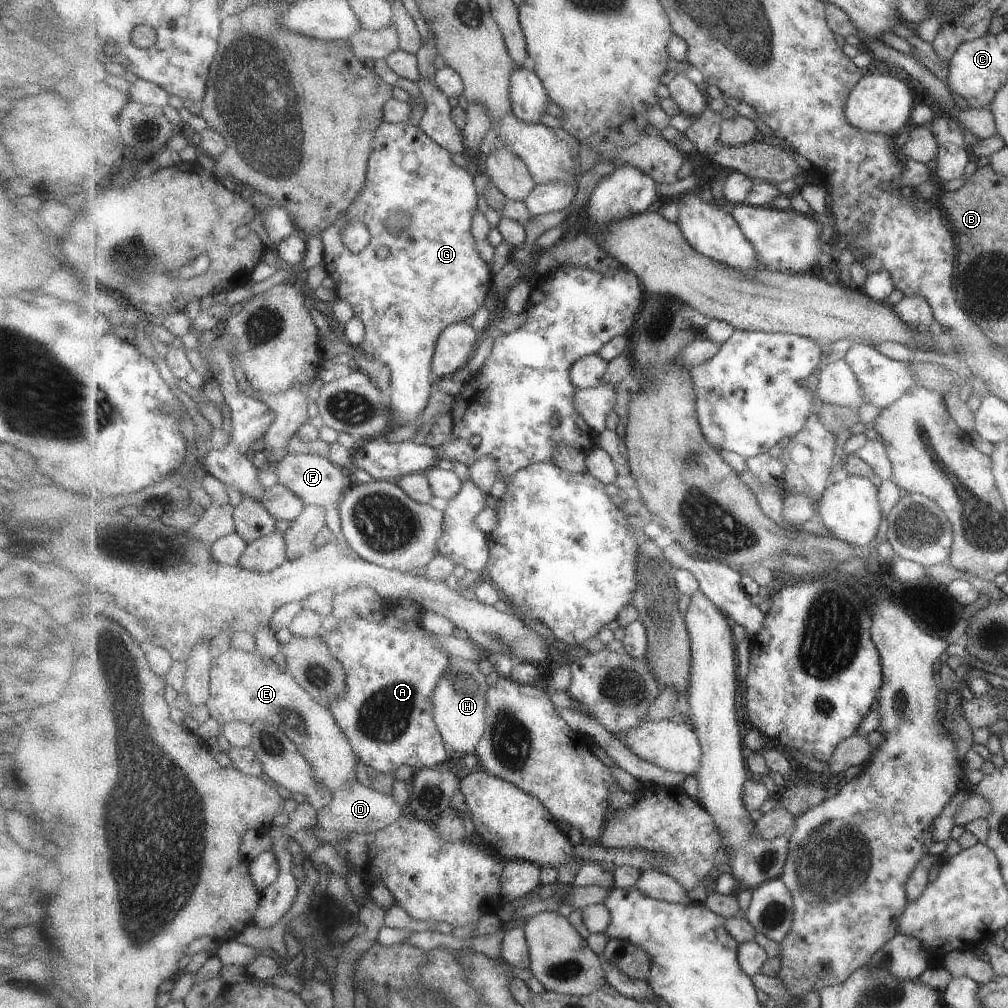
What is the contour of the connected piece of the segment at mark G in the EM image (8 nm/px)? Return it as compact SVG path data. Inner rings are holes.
M383 120L376 132L375 149L368 162L363 192L346 210L344 217L320 235L324 244L322 264L335 282L337 299L352 304L356 318L367 328L359 348L371 358L385 363L390 370L390 388L387 393L392 406L393 429L418 419L427 409L435 388L432 362L441 334L455 323L470 322L492 292L494 272L490 264L481 258L477 242L471 234L480 196L475 188L474 174L472 168L457 166L449 150L429 138L420 125L409 122L395 124ZM392 213L404 213L408 217L402 229L388 227L386 221ZM348 222L362 222L370 230L371 240L359 252L353 252L343 242L342 234ZM381 248L388 250L384 258L377 256Z

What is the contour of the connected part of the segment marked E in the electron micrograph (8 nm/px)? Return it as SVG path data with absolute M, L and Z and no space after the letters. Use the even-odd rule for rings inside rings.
M228 648L212 660L210 671L210 696L206 703L210 717L215 719L220 726L232 721L240 721L253 725L255 722L264 721L284 734L296 743L316 768L316 778L321 782L321 787L331 789L333 792L344 787L350 779L355 779L355 766L361 764L352 742L349 742L344 730L336 723L332 710L317 702L312 695L287 671L273 662L272 658L263 657L254 648L251 651Z

